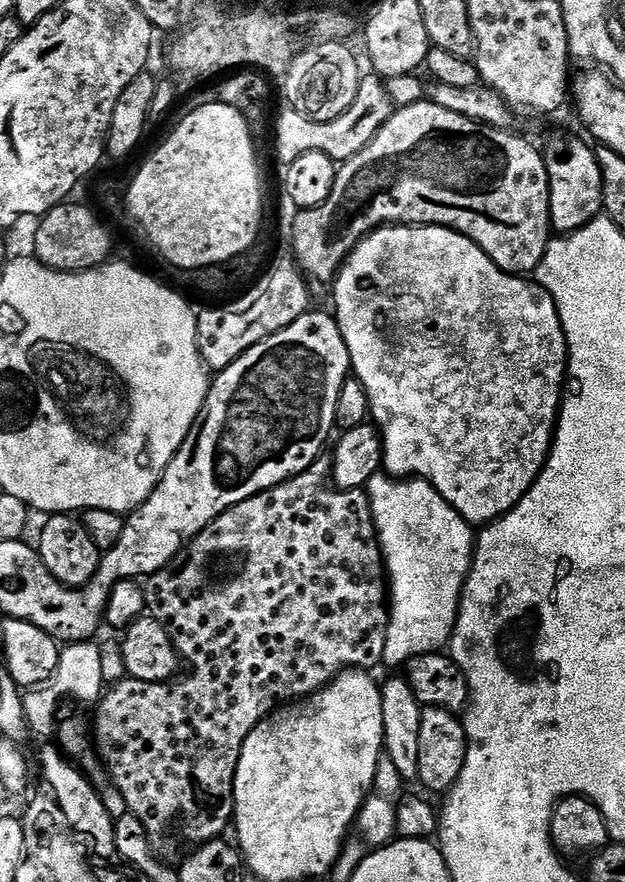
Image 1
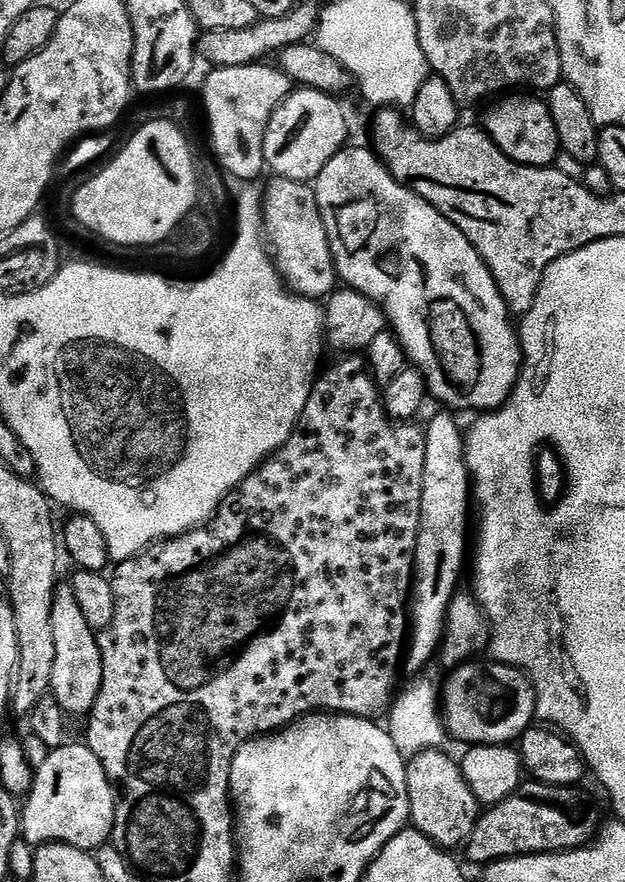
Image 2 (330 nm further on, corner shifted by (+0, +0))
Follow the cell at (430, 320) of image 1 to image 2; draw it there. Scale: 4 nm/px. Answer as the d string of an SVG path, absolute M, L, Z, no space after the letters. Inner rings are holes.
M346 146L341 152L334 154L334 158L330 158L330 162L323 168L322 174L318 174L318 178L314 181L322 222L326 226L326 234L330 238L330 250L334 254L337 277L347 287L361 292L362 295L373 300L383 310L387 327L396 333L398 342L404 347L404 352L408 355L409 365L415 366L422 374L424 387L431 399L433 396L434 399L441 400L444 403L441 405L445 409L455 410L457 413L487 414L496 411L497 408L503 408L517 381L520 380L524 352L520 348L520 337L517 325L514 323L514 317L508 311L508 303L502 298L502 294L492 277L492 272L484 265L484 260L478 254L476 247L468 241L466 234L462 234L462 230L458 230L458 226L449 222L437 208L430 206L430 202L423 200L416 192L411 192L406 185L399 184L388 171L383 160L376 155L371 147L352 147Z

